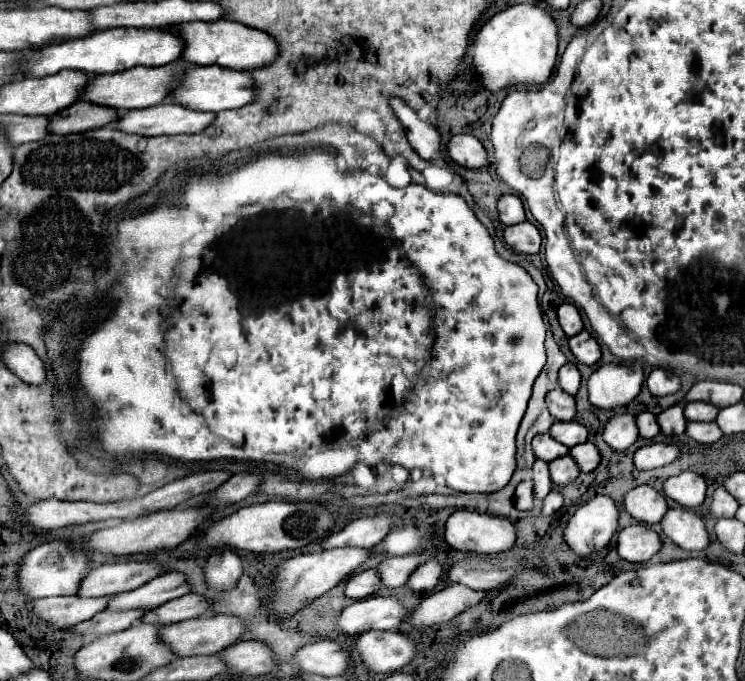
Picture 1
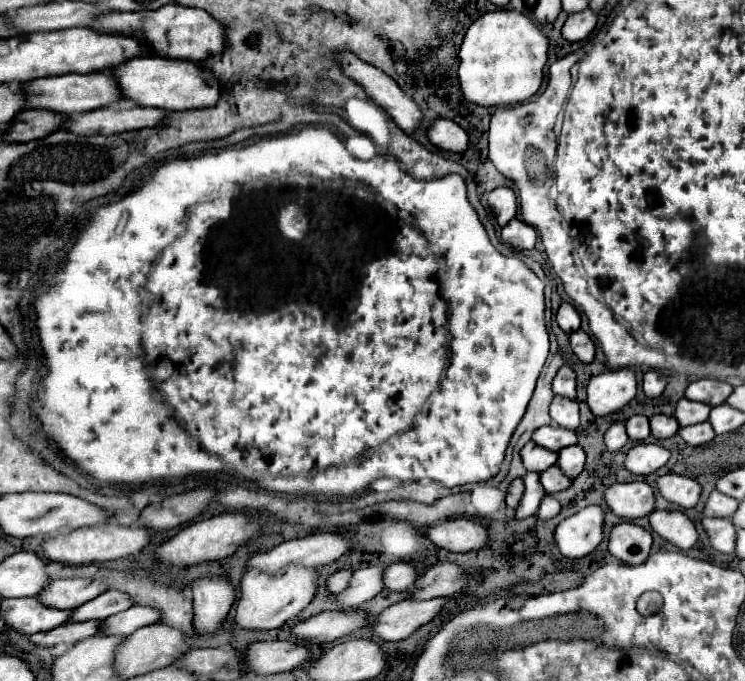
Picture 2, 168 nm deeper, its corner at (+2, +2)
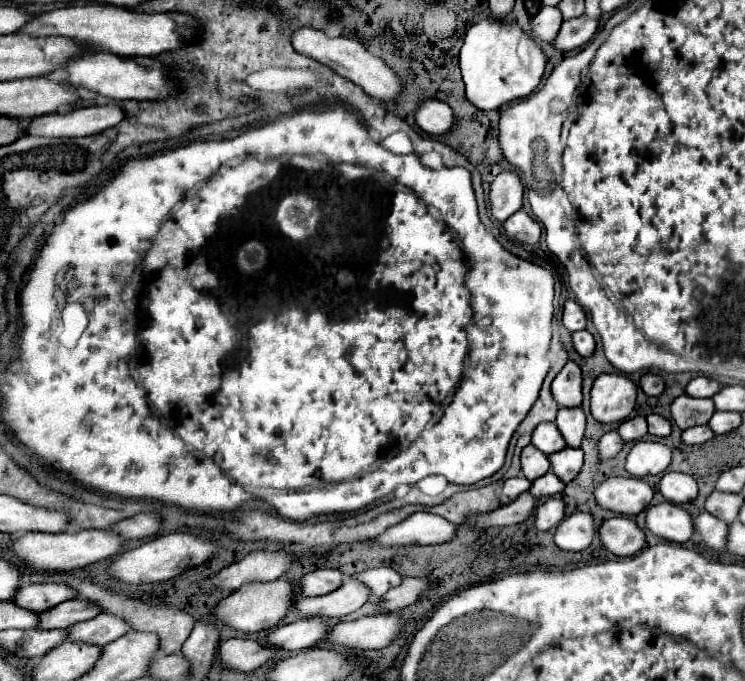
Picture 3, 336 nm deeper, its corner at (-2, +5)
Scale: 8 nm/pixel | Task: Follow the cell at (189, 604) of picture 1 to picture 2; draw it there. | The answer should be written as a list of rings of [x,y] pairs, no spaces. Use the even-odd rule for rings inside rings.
[[[134,605],[118,615],[112,615],[108,619],[102,621],[102,631],[100,633],[108,633],[108,635],[132,635],[136,629],[144,627],[144,625],[152,625],[158,623],[162,619],[160,609],[156,607],[148,607],[148,605]]]

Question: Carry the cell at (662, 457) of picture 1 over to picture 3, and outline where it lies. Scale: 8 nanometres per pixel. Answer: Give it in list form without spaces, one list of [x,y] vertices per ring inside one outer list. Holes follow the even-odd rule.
[[[638,442],[626,458],[626,470],[636,478],[656,476],[668,468],[670,456],[670,448],[660,442]]]

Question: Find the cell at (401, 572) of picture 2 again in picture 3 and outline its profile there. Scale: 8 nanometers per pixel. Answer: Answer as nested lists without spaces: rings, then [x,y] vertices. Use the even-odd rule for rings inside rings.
[[[388,566],[358,572],[358,574],[354,574],[354,578],[358,582],[362,582],[370,590],[370,594],[374,594],[378,598],[382,598],[390,588],[396,588],[402,582],[402,576],[394,568],[388,568]]]

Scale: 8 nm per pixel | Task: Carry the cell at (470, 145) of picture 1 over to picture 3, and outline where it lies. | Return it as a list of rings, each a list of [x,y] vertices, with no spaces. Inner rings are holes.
[[[422,98],[414,118],[416,124],[428,134],[444,134],[454,128],[452,108],[438,98]]]

